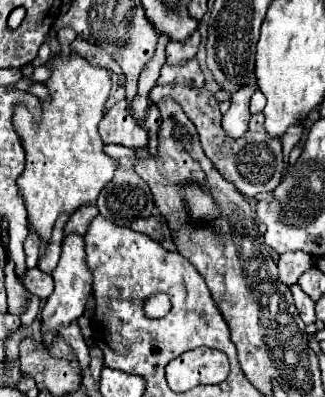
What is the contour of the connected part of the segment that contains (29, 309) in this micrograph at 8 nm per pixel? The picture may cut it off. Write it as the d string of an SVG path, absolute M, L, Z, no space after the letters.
M29 293L29 301L27 301L25 309L23 309L23 315L21 315L21 323L25 323L25 325L31 325L31 323L33 323L33 319L38 317L39 311L40 299L37 299L35 295L31 295L31 293Z

